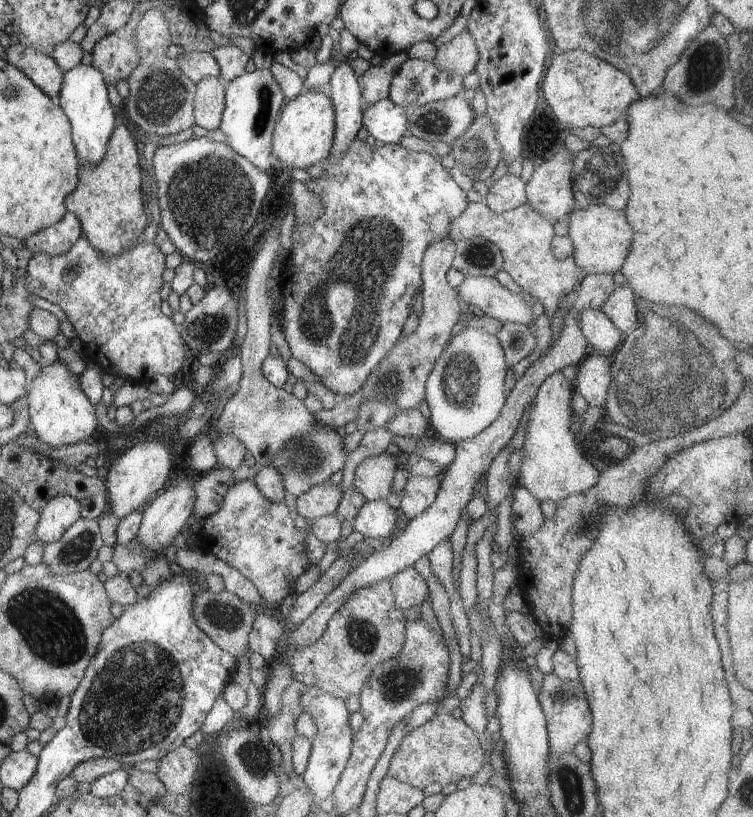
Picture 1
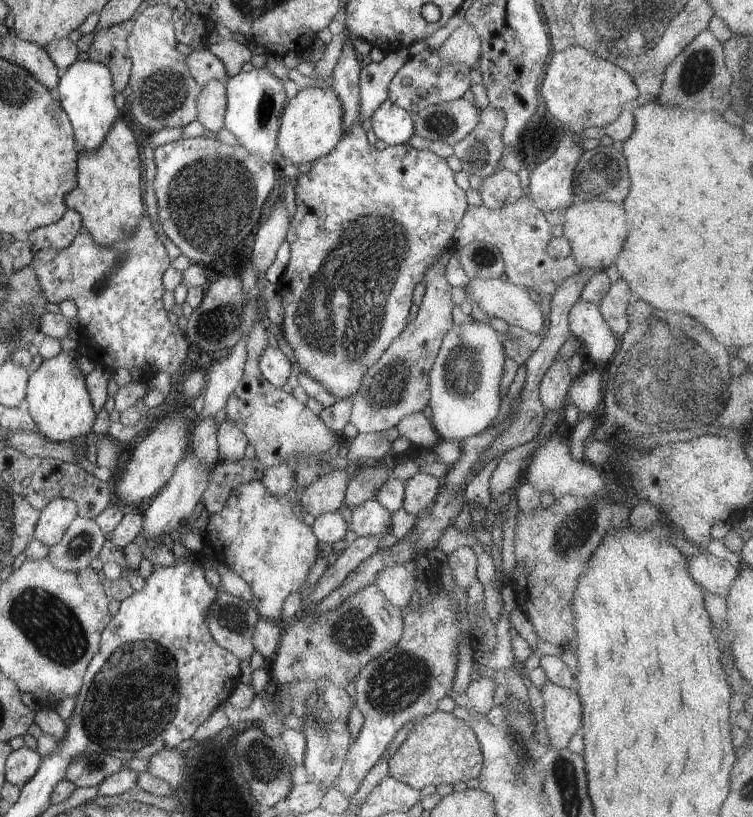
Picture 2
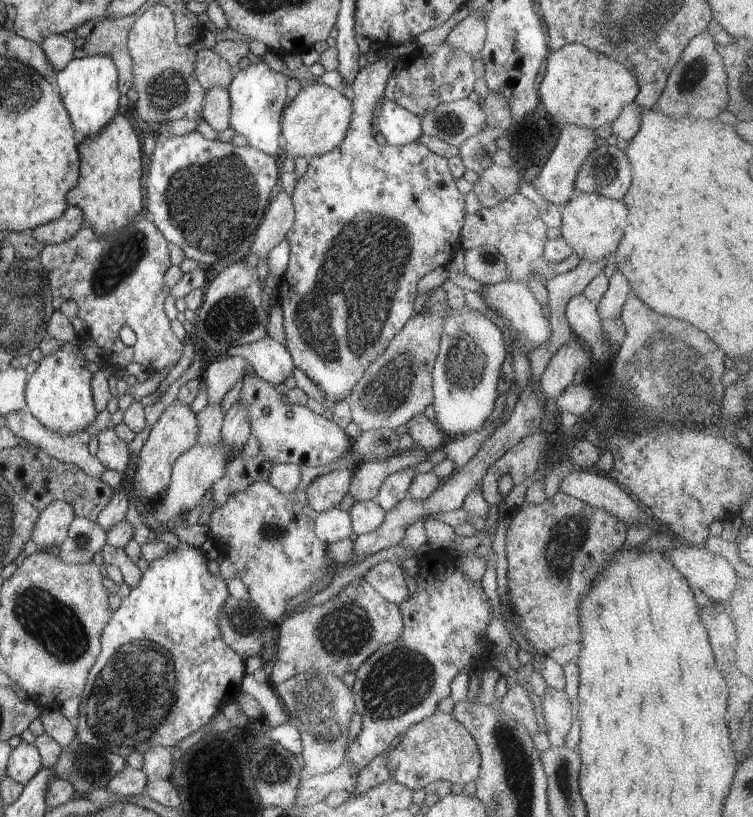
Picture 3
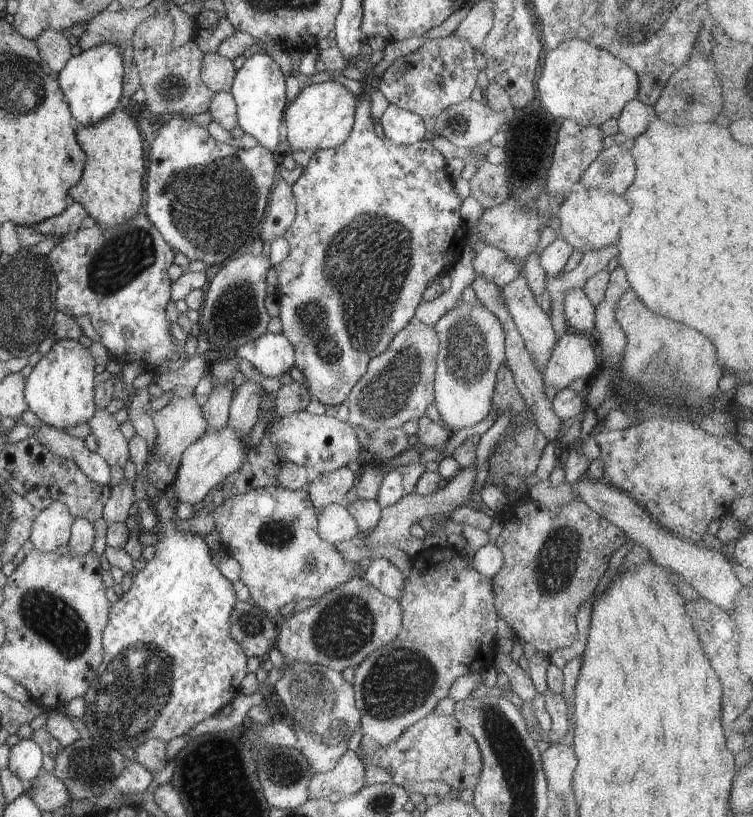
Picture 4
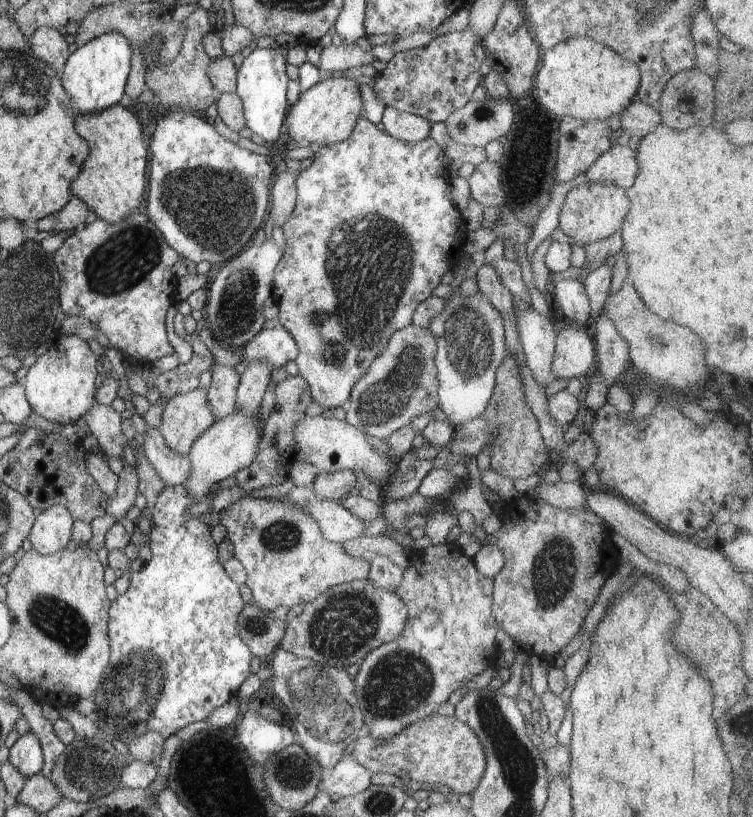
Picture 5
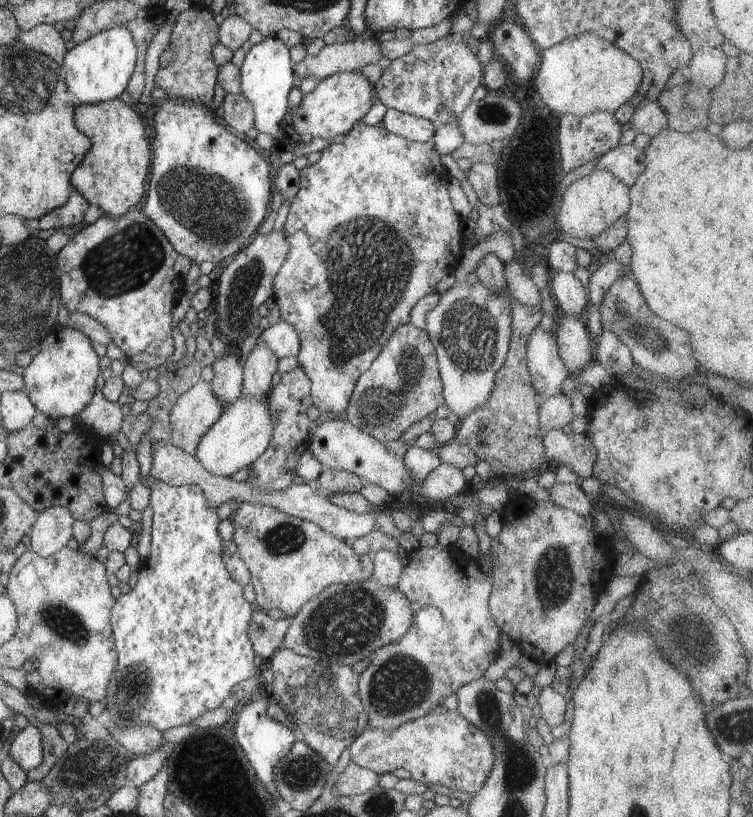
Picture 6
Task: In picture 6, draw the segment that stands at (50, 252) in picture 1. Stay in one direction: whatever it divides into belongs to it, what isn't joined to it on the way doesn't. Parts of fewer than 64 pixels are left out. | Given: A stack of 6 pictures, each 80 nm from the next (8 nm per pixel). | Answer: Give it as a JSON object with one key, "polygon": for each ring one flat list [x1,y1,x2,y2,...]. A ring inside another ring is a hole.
{"polygon":[[73,190,66,204,35,220,33,225,42,231,52,231,66,226,72,228,84,220,84,212,88,206,89,202,79,192]]}

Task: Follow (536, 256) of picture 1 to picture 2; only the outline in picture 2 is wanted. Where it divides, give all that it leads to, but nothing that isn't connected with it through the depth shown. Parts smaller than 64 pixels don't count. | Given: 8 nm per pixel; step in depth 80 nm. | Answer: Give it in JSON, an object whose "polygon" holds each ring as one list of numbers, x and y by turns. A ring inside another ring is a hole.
{"polygon":[[527,196,500,210,490,210,483,204,475,207,469,205,458,223,458,228,454,231,453,247,457,250,472,241,494,245,502,255,506,276,512,284,522,285,534,295,552,298,557,285,565,278,581,274,581,268,572,256,554,259,549,255,547,246,553,237,552,227,544,213,539,211]]}

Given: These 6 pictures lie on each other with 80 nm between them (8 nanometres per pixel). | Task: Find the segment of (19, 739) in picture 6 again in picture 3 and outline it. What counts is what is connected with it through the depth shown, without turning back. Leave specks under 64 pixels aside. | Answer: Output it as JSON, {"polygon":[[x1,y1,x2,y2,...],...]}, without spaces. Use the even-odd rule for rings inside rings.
{"polygon":[[22,744,11,750,7,762,7,776,25,785,43,767,42,757,33,744]]}

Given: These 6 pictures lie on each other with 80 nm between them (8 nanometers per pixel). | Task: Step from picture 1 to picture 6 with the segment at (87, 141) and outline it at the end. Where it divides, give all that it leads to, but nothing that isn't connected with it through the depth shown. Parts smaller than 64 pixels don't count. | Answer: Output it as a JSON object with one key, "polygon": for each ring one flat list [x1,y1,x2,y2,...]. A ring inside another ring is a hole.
{"polygon":[[118,25,99,32,65,54,62,68,67,90,80,104,118,99,133,76,137,56,136,43,126,27]]}

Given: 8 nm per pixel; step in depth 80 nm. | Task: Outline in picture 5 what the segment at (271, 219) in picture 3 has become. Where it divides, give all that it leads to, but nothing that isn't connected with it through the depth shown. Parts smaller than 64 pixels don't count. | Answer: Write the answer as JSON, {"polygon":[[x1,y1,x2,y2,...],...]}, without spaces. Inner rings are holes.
{"polygon":[[287,170,276,174,271,184,271,197,268,214,272,218,272,226,283,226,292,216,297,199,296,177,298,172]]}

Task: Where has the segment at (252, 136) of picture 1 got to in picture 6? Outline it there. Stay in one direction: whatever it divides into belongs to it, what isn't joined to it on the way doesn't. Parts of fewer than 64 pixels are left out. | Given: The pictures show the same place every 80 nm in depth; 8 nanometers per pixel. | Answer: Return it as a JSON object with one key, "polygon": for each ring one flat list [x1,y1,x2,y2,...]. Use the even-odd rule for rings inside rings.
{"polygon":[[266,37,263,42,252,46,240,69,241,93,252,103,255,112,255,128,258,132,270,134,276,138,280,134,280,126,284,122,286,112,290,112,288,95,294,86,293,60,288,49,276,37]]}

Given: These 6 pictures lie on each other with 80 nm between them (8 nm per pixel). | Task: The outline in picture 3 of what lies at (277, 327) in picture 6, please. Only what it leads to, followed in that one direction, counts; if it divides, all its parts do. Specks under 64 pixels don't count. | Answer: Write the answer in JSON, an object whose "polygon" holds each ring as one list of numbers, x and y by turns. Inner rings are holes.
{"polygon":[[269,336,253,343,230,347,228,354,246,358,255,370,255,374,274,386,292,376,292,371,295,369,290,351]]}

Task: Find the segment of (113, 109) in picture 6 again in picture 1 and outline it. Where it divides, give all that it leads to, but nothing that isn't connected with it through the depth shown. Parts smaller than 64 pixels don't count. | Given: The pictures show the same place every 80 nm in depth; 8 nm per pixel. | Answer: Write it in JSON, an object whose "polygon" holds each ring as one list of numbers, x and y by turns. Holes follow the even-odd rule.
{"polygon":[[117,124,108,141,104,160,99,165,80,166,77,187,65,198,66,210,78,217,86,240,96,250,109,257,119,257,132,250,143,238,144,229,148,224,148,216,146,216,142,201,143,194,140,190,142,172,140,172,138,162,140,162,140,156,138,156,134,135,124,124]]}

